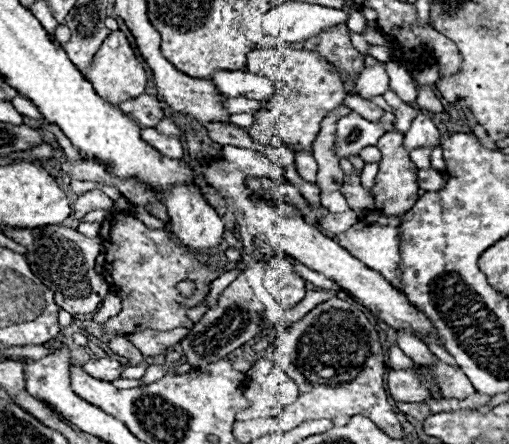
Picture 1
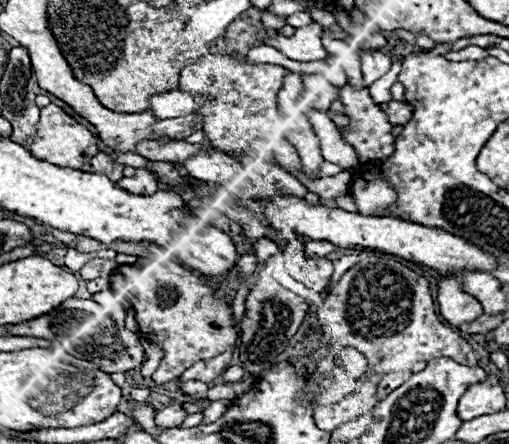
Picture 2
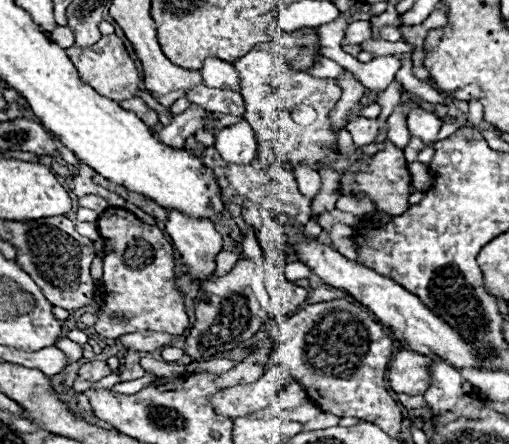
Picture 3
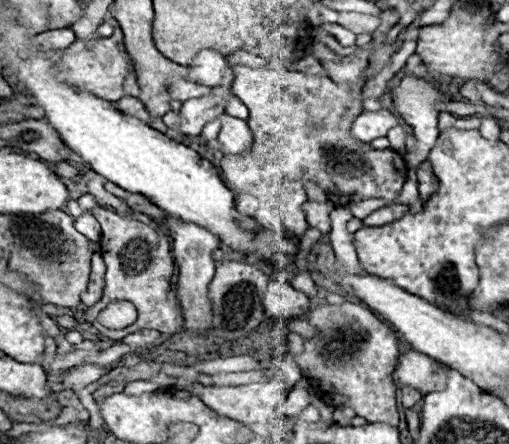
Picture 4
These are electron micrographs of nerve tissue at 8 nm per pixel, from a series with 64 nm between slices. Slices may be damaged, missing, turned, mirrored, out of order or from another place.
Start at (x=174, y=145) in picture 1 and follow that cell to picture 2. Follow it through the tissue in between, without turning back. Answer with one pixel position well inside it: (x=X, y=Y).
(x=145, y=182)

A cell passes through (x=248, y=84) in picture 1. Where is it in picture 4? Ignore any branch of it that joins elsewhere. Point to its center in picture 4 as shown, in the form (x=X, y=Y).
(x=207, y=67)

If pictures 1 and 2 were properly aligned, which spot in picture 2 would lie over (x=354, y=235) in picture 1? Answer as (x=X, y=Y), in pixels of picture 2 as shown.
(x=354, y=193)

